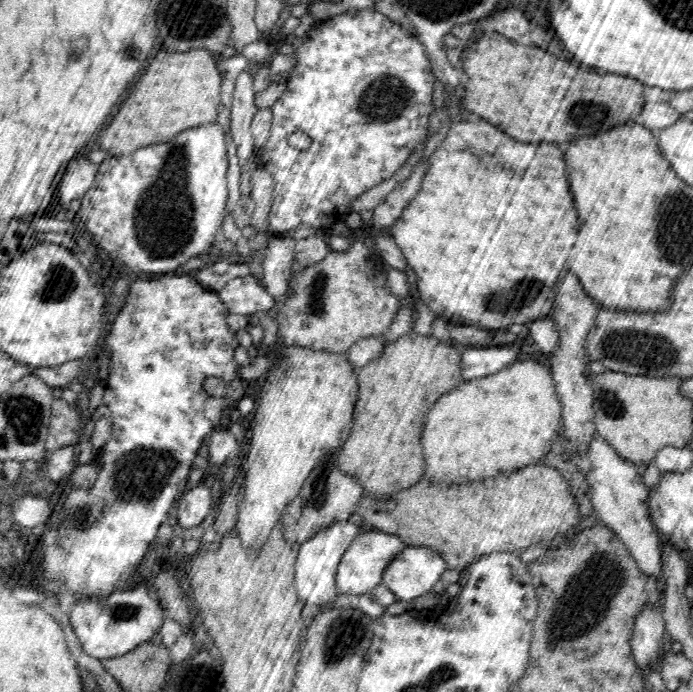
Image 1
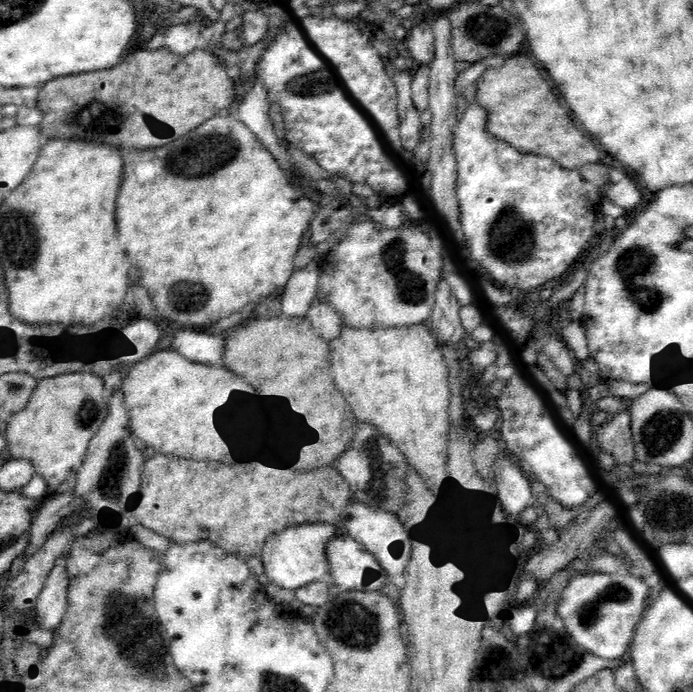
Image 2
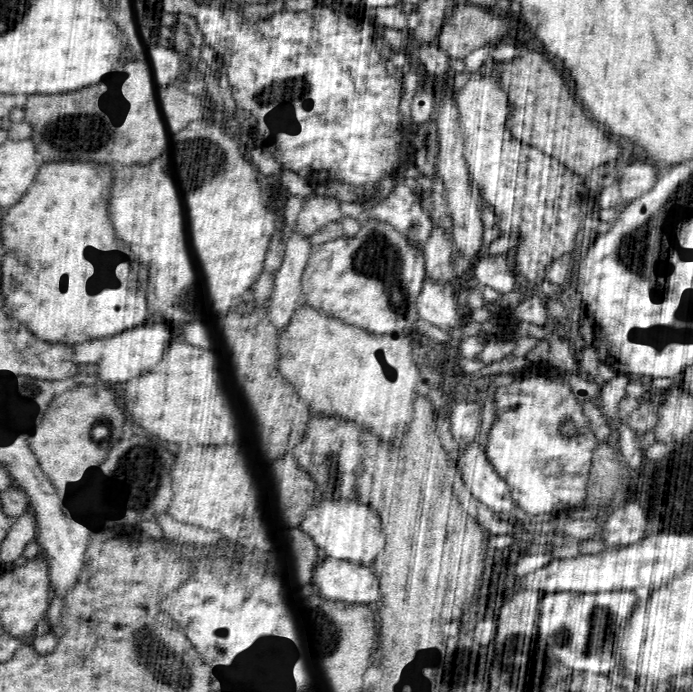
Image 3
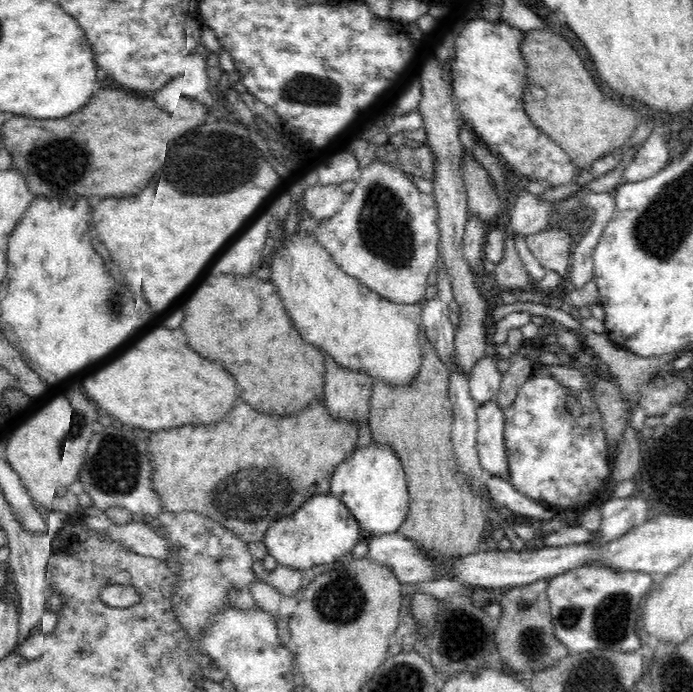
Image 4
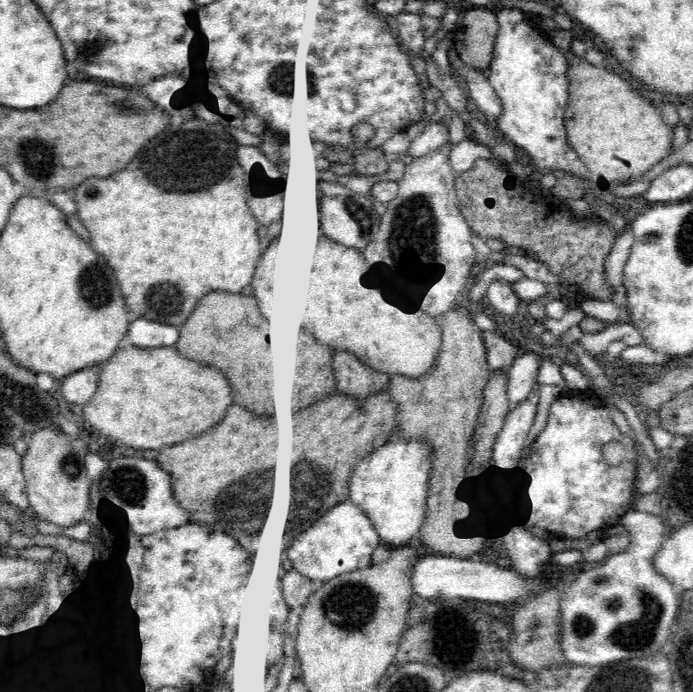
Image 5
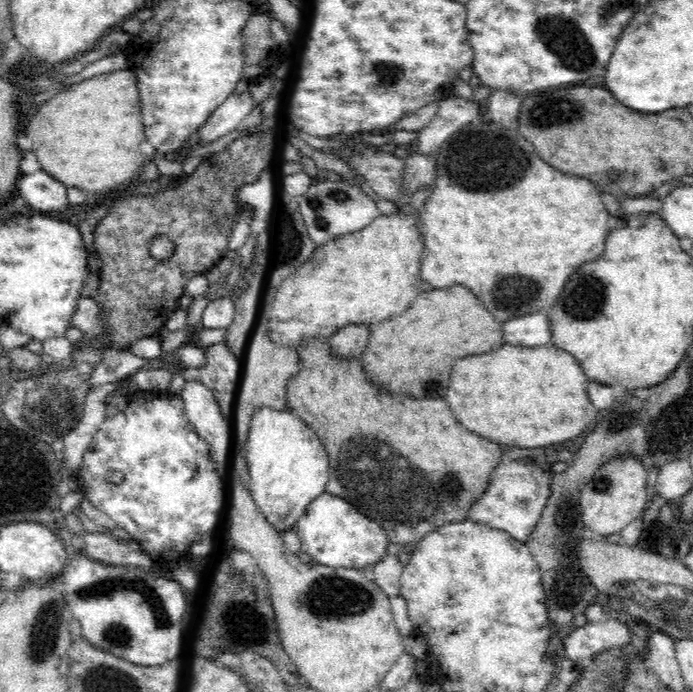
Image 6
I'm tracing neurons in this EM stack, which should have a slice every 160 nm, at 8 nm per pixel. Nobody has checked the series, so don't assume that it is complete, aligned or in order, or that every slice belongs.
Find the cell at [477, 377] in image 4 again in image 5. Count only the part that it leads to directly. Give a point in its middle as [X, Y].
[522, 374]

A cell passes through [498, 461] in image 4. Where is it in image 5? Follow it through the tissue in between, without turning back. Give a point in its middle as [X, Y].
[517, 425]

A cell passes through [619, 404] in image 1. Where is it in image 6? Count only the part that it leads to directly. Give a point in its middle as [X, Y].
[617, 494]

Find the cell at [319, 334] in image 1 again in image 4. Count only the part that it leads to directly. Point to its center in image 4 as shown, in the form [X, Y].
[387, 238]

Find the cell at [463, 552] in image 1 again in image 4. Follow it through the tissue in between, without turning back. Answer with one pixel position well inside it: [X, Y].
[254, 469]

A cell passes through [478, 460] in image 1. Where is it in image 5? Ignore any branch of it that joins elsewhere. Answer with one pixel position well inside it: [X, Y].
[149, 398]

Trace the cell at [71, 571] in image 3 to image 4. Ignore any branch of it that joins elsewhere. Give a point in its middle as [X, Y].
[18, 498]

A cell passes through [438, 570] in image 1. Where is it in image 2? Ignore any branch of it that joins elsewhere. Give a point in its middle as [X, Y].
[297, 556]

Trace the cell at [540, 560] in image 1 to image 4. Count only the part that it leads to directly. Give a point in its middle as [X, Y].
[52, 691]

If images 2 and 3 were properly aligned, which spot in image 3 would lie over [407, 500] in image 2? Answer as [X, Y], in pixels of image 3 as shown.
[374, 514]

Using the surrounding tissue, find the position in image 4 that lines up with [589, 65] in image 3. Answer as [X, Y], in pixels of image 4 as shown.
[588, 43]

